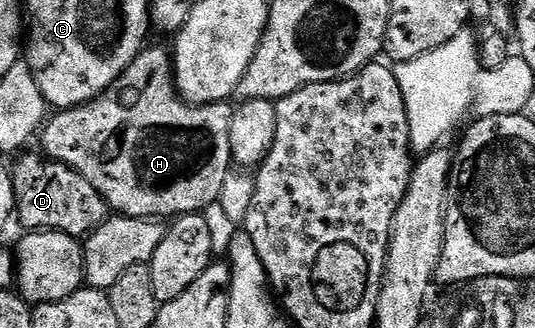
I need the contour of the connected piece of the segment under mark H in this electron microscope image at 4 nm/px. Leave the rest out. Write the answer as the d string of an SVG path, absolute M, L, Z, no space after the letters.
M143 47L141 54L112 82L112 86L107 92L101 92L95 100L90 100L87 104L82 104L78 108L64 108L55 111L53 115L45 121L44 127L40 132L40 141L42 140L41 151L49 159L59 160L61 164L66 164L69 168L75 168L81 176L88 178L96 186L96 190L101 192L107 205L117 215L130 216L134 220L152 220L155 218L177 218L179 216L189 216L191 214L201 213L209 204L218 203L218 195L221 186L227 175L232 172L232 161L230 158L230 117L232 108L229 103L220 104L188 104L178 95L177 88L174 87L174 76L172 69L172 52L169 47L150 48Z

